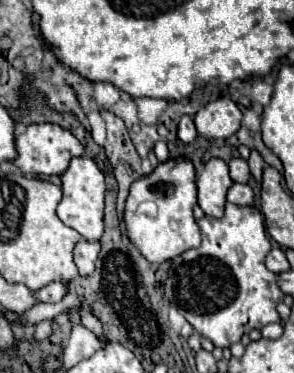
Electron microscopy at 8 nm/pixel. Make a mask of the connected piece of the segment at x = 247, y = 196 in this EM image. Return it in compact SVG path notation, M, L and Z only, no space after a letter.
M233 184L231 190L227 192L227 202L235 204L235 206L253 206L255 204L255 196L251 186L247 184Z

